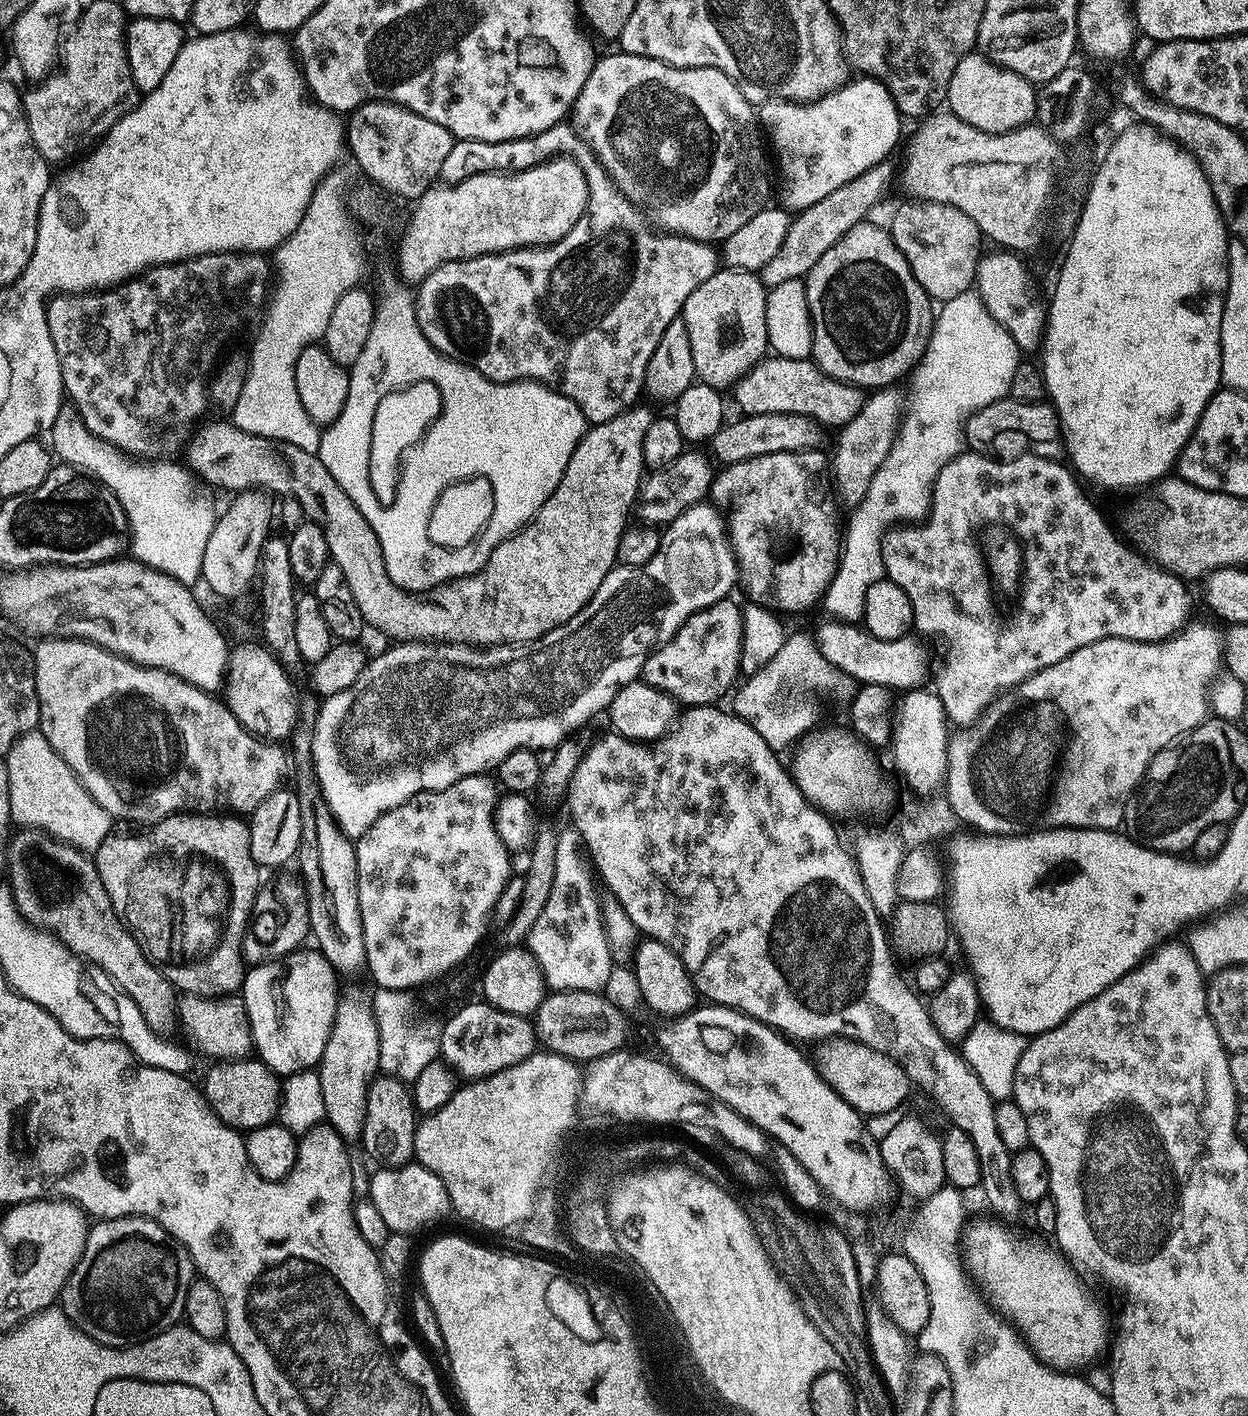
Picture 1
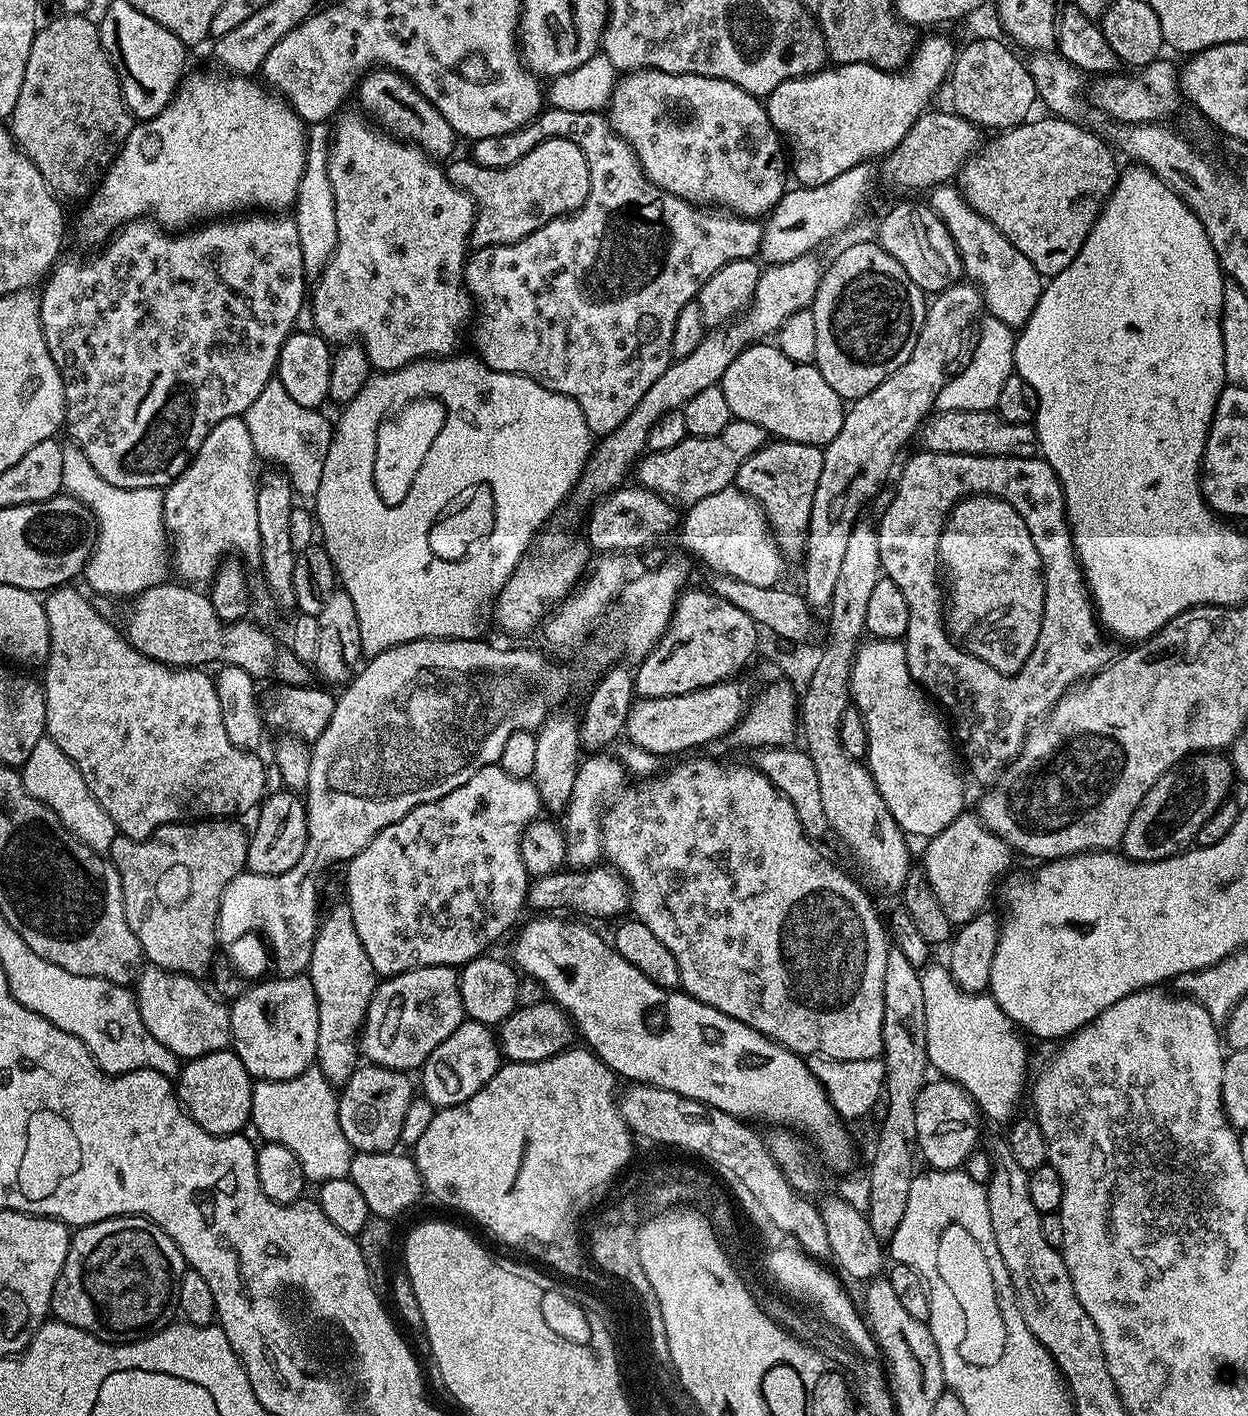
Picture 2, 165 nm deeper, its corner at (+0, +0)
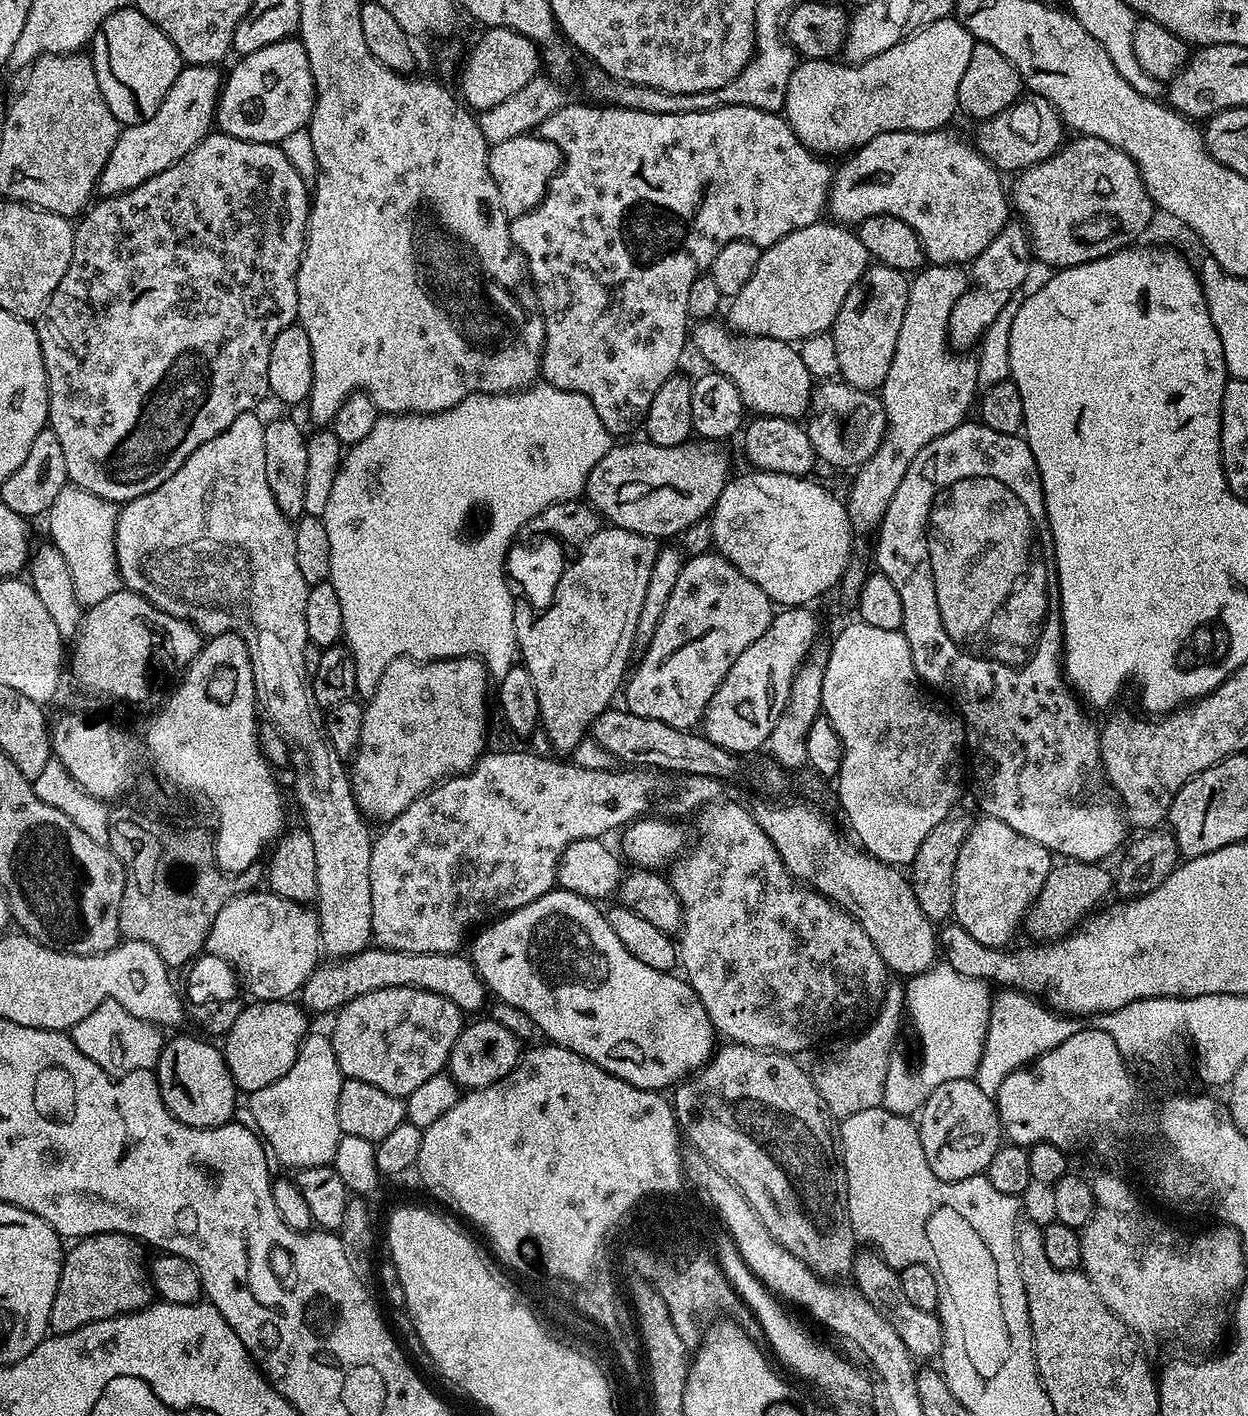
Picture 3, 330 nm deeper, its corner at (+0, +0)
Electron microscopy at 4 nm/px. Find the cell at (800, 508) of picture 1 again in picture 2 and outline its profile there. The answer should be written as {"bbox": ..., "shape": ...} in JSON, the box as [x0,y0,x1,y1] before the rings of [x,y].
{"bbox":[734,440,824,558],"shape":[[[792,440],[768,442],[738,470],[734,484],[759,504],[785,558],[803,557],[804,539],[808,537],[810,506],[818,478],[822,478],[824,453],[814,444],[795,444]]]}

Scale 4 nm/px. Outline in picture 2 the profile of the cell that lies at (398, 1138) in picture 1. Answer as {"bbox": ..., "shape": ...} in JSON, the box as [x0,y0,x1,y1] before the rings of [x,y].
{"bbox":[338,1063,414,1152],"shape":[[[361,1063],[339,1089],[338,1122],[346,1141],[356,1152],[390,1152],[400,1144],[402,1122],[414,1095],[412,1076],[407,1071]]]}

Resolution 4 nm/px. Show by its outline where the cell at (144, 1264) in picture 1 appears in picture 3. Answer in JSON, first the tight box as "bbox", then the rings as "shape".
{"bbox":[48,1232,154,1333],"shape":[[[103,1232],[97,1236],[86,1236],[75,1241],[73,1248],[67,1249],[62,1274],[58,1278],[58,1290],[54,1294],[54,1306],[48,1319],[49,1329],[53,1333],[73,1332],[87,1324],[99,1320],[124,1316],[128,1312],[139,1312],[154,1300],[154,1289],[149,1265],[144,1264],[144,1252],[140,1241],[121,1232]]]}

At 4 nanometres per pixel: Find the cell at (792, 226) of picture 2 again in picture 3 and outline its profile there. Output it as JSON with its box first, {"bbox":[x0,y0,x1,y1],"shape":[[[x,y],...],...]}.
{"bbox":[827,131,1010,266],"shape":[[[948,131],[887,132],[886,134],[878,134],[878,138],[870,138],[870,142],[866,142],[861,148],[855,149],[845,159],[849,160],[835,171],[832,191],[828,193],[827,215],[833,221],[845,226],[858,226],[863,220],[871,216],[893,216],[898,218],[902,222],[906,222],[906,226],[910,226],[914,230],[914,234],[918,234],[920,245],[924,248],[924,254],[929,265],[950,264],[953,266],[964,266],[976,260],[978,254],[982,254],[982,250],[986,250],[986,246],[990,246],[990,242],[994,242],[994,238],[1004,229],[1004,225],[1009,223],[1008,208],[1010,212],[1010,196],[1006,191],[1006,184],[1004,188],[1003,182],[1000,181],[1002,179],[1001,173],[980,153],[975,143],[971,139],[963,140],[956,132]]]}

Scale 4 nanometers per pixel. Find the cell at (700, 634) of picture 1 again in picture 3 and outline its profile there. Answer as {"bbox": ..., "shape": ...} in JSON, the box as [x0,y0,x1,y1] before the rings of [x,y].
{"bbox":[622,550,774,729],"shape":[[[709,550],[701,556],[685,559],[684,569],[678,576],[678,582],[671,591],[670,600],[666,603],[666,610],[662,613],[661,621],[658,622],[658,628],[654,632],[653,640],[648,648],[643,649],[640,665],[631,669],[630,675],[626,680],[626,687],[622,692],[622,700],[626,705],[627,711],[638,714],[642,718],[658,718],[658,722],[666,722],[666,726],[674,726],[675,728],[695,729],[697,725],[704,719],[704,711],[708,708],[710,698],[714,698],[714,694],[718,690],[718,686],[722,686],[722,682],[726,678],[726,674],[730,670],[730,666],[734,666],[734,662],[738,662],[738,654],[742,654],[742,650],[746,650],[746,646],[750,646],[750,642],[758,642],[758,638],[762,638],[762,634],[766,634],[766,630],[770,626],[774,615],[774,605],[772,600],[757,586],[754,582],[750,582],[750,578],[746,578],[746,574],[742,574],[731,564],[727,558],[717,554],[715,551]]]}

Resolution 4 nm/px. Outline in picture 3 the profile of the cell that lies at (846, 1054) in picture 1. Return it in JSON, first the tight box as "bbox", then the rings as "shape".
{"bbox":[918,1078,1002,1181],"shape":[[[972,1078],[942,1082],[942,1086],[933,1090],[918,1113],[918,1127],[922,1150],[925,1151],[930,1168],[944,1181],[968,1180],[985,1173],[1002,1143],[996,1101],[993,1097],[982,1094]]]}

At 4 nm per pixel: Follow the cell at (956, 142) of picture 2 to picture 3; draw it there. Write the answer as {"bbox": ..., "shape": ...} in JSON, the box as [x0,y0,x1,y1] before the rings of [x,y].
{"bbox":[974,92,1066,174],"shape":[[[1028,92],[1021,95],[1020,99],[1015,100],[1010,107],[994,114],[989,120],[979,121],[980,128],[974,135],[974,143],[979,148],[980,153],[988,159],[1001,173],[1019,174],[1031,164],[1037,164],[1039,160],[1050,158],[1065,143],[1066,125],[1060,119],[1060,112],[1046,98],[1042,98],[1036,92]]]}

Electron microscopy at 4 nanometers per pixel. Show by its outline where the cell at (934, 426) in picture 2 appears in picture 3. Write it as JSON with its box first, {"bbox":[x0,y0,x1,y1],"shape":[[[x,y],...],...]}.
{"bbox":[806,382,888,470],"shape":[[[824,382],[812,393],[812,402],[806,413],[806,427],[817,461],[824,463],[825,460],[832,468],[855,470],[871,458],[874,450],[878,450],[888,428],[888,419],[884,413],[884,401],[876,392],[863,392],[843,382]]]}

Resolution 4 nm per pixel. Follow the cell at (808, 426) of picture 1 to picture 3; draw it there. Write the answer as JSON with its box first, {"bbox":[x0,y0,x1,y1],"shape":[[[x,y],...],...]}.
{"bbox":[584,442,728,536],"shape":[[[651,442],[644,444],[617,443],[590,470],[590,478],[584,487],[584,496],[611,527],[630,530],[643,536],[676,536],[692,528],[700,519],[707,517],[716,507],[722,490],[728,485],[728,456],[716,442],[689,442],[678,446],[658,446]]]}

